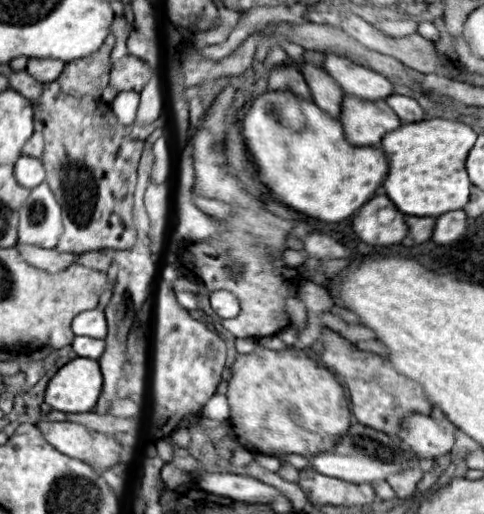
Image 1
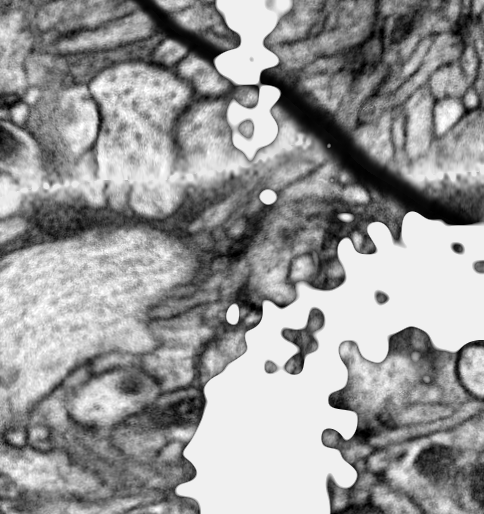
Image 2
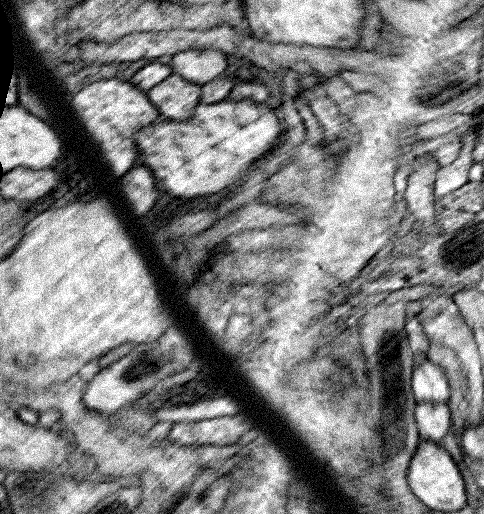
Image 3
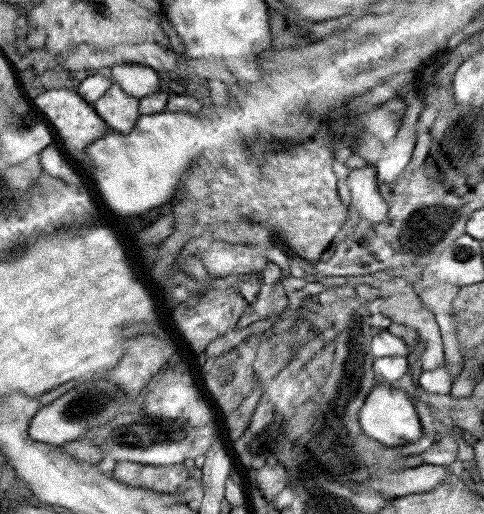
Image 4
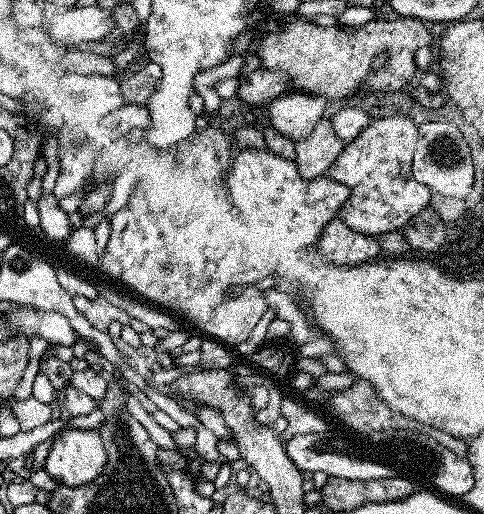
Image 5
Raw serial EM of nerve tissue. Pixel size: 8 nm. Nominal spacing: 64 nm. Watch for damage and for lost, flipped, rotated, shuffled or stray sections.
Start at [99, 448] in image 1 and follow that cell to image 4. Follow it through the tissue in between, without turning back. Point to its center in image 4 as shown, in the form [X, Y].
[424, 478]

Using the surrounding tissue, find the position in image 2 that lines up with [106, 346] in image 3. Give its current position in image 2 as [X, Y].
[93, 354]

